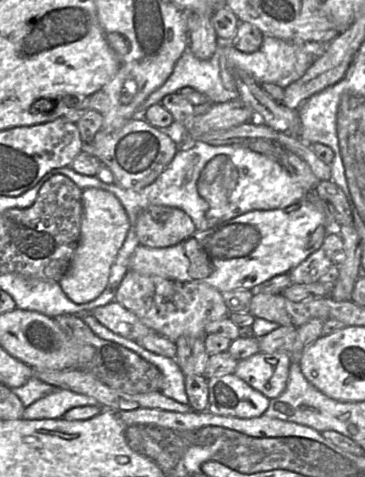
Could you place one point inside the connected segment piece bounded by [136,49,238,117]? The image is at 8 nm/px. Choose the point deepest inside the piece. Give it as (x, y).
(204, 76)

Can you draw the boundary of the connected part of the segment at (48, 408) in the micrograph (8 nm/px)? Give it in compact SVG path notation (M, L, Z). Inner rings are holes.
M58 388L31 405L25 407L22 419L58 419L70 409L79 406L99 405L98 401L88 395L79 394L68 389Z

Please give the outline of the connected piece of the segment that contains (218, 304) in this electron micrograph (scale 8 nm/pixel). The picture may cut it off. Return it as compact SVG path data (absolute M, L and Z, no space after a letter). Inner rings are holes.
M128 270L120 282L115 294L115 301L134 313L150 329L174 343L181 336L203 338L207 334L205 332L207 324L228 318L228 314L230 313L221 296L221 292L208 284L200 282L179 282L160 276L140 274L133 270Z

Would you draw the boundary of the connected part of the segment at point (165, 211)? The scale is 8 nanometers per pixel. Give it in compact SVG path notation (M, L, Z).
M153 205L137 217L136 235L141 245L150 248L174 246L196 231L190 216L170 206Z

